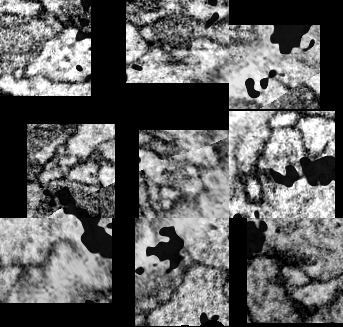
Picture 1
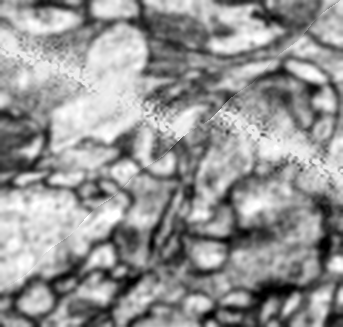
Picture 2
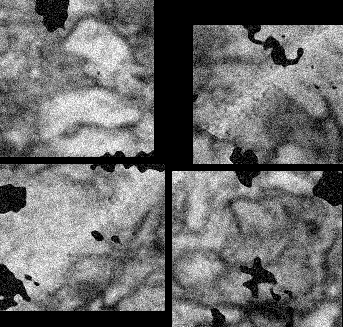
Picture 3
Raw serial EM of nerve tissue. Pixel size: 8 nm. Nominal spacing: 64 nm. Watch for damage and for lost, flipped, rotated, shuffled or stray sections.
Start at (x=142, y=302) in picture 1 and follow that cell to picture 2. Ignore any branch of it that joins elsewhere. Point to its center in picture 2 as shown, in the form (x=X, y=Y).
(x=94, y=295)

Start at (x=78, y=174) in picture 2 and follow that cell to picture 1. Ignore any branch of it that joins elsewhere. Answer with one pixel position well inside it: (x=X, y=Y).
(x=84, y=173)

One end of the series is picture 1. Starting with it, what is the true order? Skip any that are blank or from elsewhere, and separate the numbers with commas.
1, 3, 2

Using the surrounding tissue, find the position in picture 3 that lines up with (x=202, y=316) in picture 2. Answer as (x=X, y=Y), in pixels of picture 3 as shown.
(x=188, y=321)

